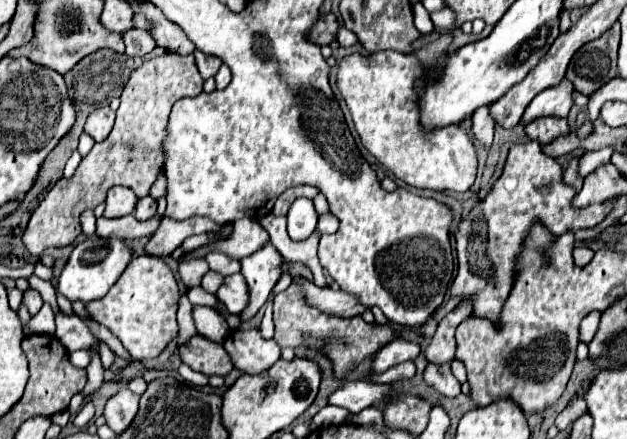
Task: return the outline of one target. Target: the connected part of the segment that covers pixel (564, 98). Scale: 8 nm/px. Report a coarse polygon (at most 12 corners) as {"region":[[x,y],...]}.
{"region":[[568,79],[536,95],[522,115],[530,123],[544,115],[566,117],[574,105]]}

